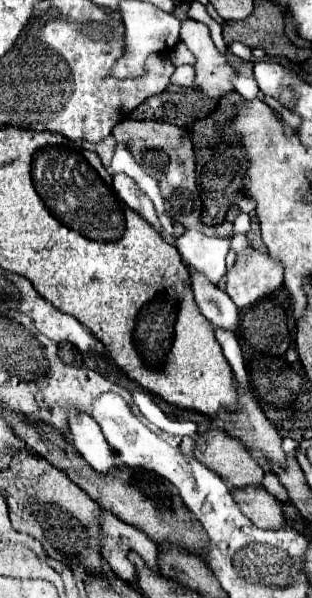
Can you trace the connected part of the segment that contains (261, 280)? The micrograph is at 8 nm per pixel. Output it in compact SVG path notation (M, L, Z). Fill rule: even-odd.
M245 235L233 237L231 251L239 255L239 263L235 263L227 273L225 291L239 309L253 305L255 301L273 293L277 287L283 285L281 265L275 263L269 255L263 255L259 251L247 255Z

